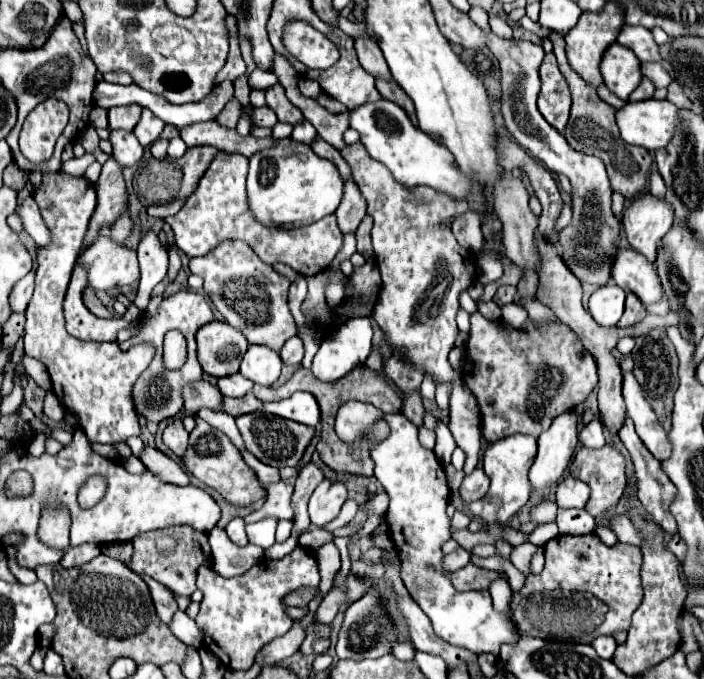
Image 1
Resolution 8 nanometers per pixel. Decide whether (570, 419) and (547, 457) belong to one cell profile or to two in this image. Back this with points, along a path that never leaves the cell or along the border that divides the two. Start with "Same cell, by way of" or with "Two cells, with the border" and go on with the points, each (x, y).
Same cell, by way of (557, 437)

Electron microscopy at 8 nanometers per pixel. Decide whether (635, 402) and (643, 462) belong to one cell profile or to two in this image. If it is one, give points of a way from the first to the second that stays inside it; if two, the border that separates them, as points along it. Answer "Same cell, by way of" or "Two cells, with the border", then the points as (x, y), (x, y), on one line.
Two cells, with the border (627, 415), (633, 420), (636, 432), (646, 445), (646, 448), (648, 448), (656, 460), (662, 463)

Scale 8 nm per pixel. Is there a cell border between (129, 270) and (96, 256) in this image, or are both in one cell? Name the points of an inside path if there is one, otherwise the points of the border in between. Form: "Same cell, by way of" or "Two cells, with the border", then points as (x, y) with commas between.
Same cell, by way of (108, 268), (97, 251)

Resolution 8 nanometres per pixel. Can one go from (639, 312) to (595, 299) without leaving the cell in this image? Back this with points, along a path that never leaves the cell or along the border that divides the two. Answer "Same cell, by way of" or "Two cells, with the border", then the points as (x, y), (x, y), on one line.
Two cells, with the border (616, 325), (620, 321), (620, 318), (624, 313), (625, 299), (627, 293)

